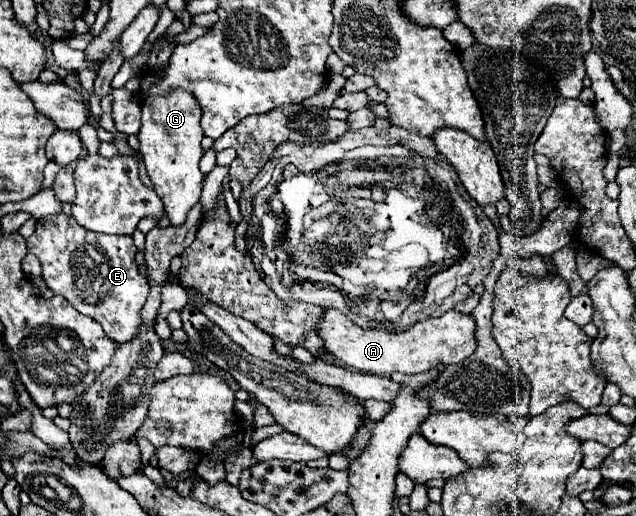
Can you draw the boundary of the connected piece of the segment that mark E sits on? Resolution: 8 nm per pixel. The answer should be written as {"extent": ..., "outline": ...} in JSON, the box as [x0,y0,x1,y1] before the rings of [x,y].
{"extent":[27,214,149,344],"outline":[[[55,214],[55,216],[45,216],[37,222],[35,232],[27,238],[27,250],[39,258],[47,288],[53,294],[63,296],[81,314],[97,320],[111,340],[115,340],[117,344],[123,344],[137,334],[141,324],[141,308],[147,300],[149,284],[147,284],[147,278],[139,274],[139,266],[135,262],[137,248],[131,236],[109,236],[109,234],[87,232],[83,226],[79,226],[73,220],[73,216]]]}

